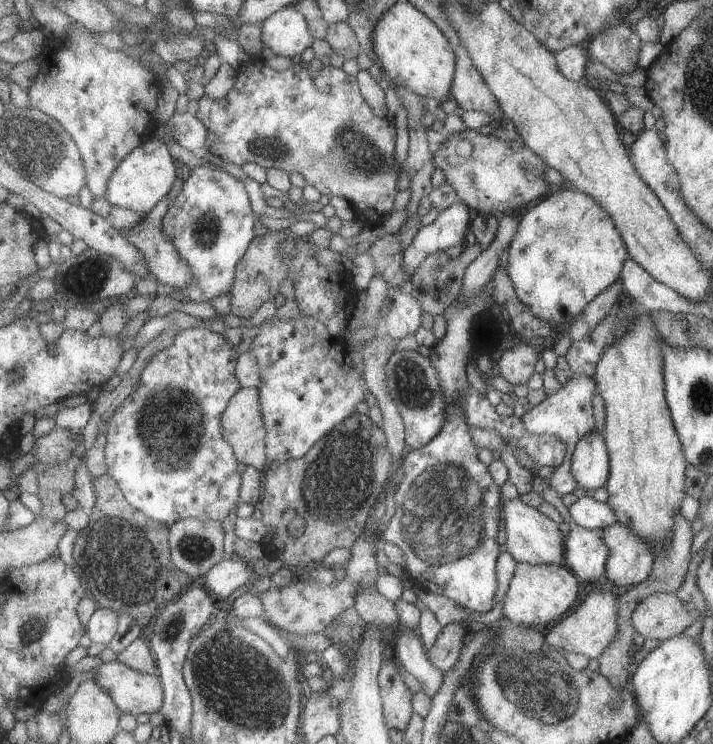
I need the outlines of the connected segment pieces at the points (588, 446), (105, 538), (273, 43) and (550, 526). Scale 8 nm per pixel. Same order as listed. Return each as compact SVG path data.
M585 433L577 441L570 457L569 472L573 486L592 492L604 486L609 476L609 454L603 433Z
M108 472L95 477L97 504L91 513L91 522L81 531L73 550L74 566L78 569L85 582L86 592L103 608L116 610L121 614L133 616L139 624L147 629L159 610L183 596L193 579L180 571L172 561L172 550L169 546L170 526L157 522L149 515L134 507L121 490L120 483Z
M291 5L278 10L265 20L262 39L271 53L291 58L300 56L311 47L314 36L305 17Z
M519 498L503 502L499 510L499 525L505 534L506 551L515 562L527 564L555 564L563 566L563 534L558 524L546 518L537 508L523 503Z

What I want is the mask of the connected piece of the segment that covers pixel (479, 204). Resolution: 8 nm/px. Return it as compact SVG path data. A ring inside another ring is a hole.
M463 130L448 134L443 144L432 148L433 166L444 175L445 184L455 191L474 213L500 216L502 213L520 212L527 204L543 198L549 185L543 180L545 162L537 158L523 143L483 135L476 130Z

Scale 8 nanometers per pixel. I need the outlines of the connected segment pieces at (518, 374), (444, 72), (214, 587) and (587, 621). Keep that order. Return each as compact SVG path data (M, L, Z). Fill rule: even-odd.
M516 341L511 350L503 352L497 362L500 375L505 381L512 386L526 383L535 370L535 362L537 362L537 354L534 348L524 341Z
M409 2L391 7L377 22L373 46L377 54L376 64L386 73L385 78L421 98L435 98L439 102L447 100L455 72L455 54L441 30Z
M226 556L201 579L202 584L217 598L224 602L237 588L245 587L253 576L246 559Z
M597 588L584 589L580 600L576 603L572 611L568 612L556 623L543 630L543 642L549 647L557 648L561 652L573 652L581 654L587 660L597 658L604 650L605 646L613 640L617 634L617 614L615 614L614 589L604 590Z

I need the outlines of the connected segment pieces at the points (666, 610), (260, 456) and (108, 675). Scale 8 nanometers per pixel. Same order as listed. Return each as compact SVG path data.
M655 593L637 603L631 624L643 638L662 641L681 635L697 616L696 609L677 599L675 593Z
M243 387L229 402L229 408L225 410L223 417L225 438L233 447L241 465L258 468L264 472L269 465L267 454L268 427L265 424L263 410L261 408L261 390L259 387Z
M118 660L98 666L93 680L112 694L123 712L133 716L161 712L165 704L165 687L160 675L133 670Z

